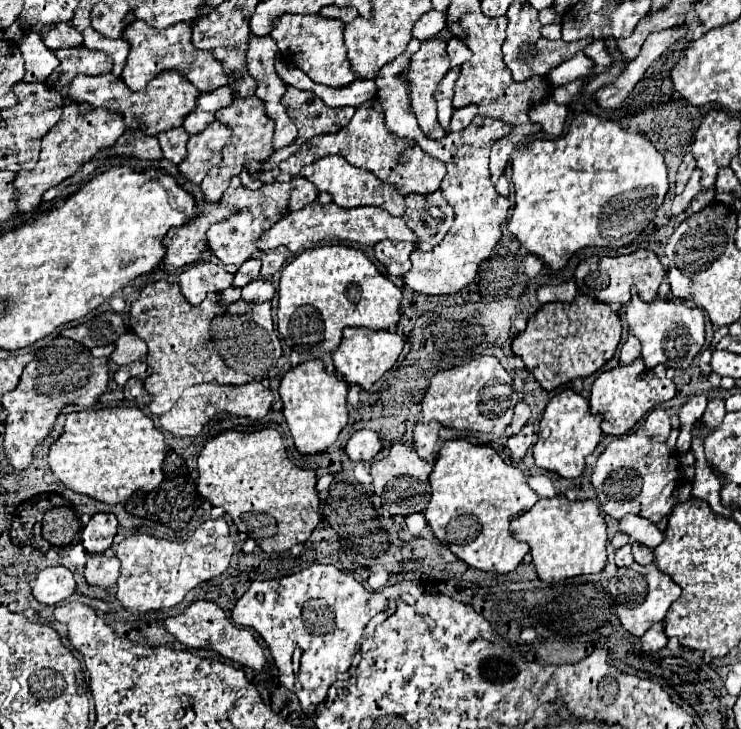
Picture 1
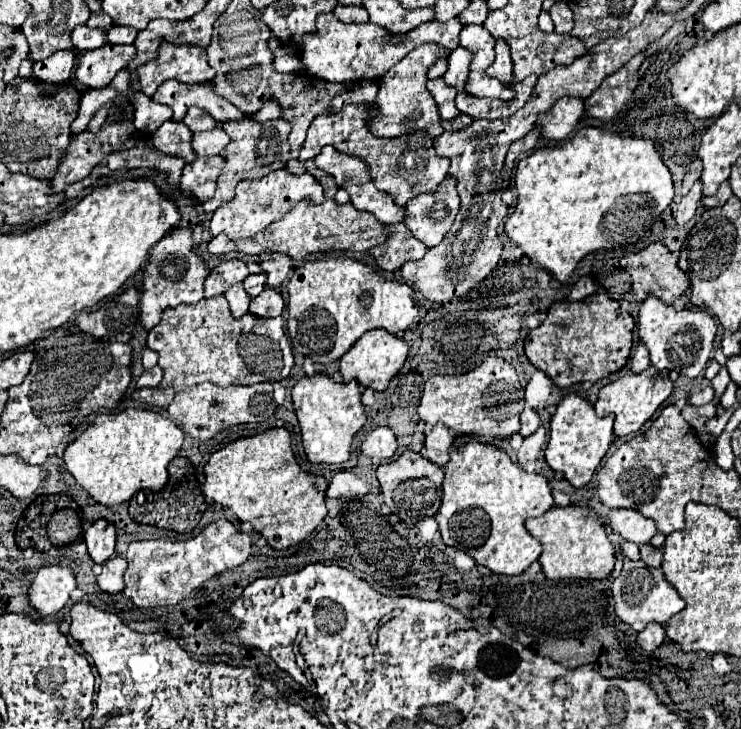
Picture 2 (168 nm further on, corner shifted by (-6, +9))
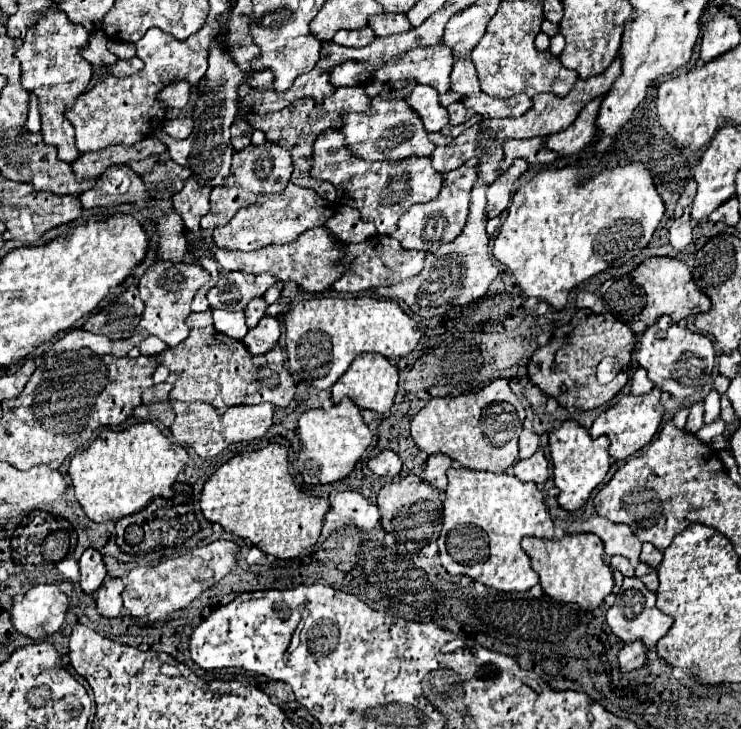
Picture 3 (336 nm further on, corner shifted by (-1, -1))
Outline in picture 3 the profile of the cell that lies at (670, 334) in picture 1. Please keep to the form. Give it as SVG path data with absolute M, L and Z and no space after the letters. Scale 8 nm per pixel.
M662 316L654 326L646 328L640 348L636 350L636 360L660 390L674 398L688 398L710 382L714 370L714 344L708 336L676 324L670 316Z

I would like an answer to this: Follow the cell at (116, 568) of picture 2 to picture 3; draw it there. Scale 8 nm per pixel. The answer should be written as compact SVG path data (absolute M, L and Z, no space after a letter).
M106 578L102 588L98 590L96 608L104 618L118 618L122 612L122 592L124 582L122 578Z

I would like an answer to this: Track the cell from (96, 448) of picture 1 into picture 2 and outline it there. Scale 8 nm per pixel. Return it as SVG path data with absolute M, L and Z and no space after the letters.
M127 408L117 414L97 414L95 420L65 448L63 460L71 476L95 498L95 502L113 506L127 502L135 492L143 488L161 490L167 482L167 466L177 456L181 444L183 444L183 432L175 422L153 410Z

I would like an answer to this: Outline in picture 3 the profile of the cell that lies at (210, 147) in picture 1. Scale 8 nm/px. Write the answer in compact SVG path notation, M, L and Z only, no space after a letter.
M188 178L182 192L172 198L174 212L178 212L184 220L184 226L200 236L200 218L210 210L210 188L200 186L194 178Z

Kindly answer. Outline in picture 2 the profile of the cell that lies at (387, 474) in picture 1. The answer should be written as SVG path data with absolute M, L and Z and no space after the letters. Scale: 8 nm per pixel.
M405 450L397 460L391 460L387 464L381 464L377 468L377 478L381 484L383 500L389 506L389 510L403 520L423 520L427 516L435 516L441 504L441 482L443 482L443 468L437 464L431 464L427 458L413 450Z

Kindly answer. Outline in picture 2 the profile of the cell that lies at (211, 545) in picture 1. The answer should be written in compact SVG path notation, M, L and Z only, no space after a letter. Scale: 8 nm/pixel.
M229 520L211 522L203 532L185 542L171 540L135 540L129 544L125 558L129 562L125 572L125 586L131 588L131 600L139 608L175 606L205 580L247 562L251 554L251 538L239 532Z

